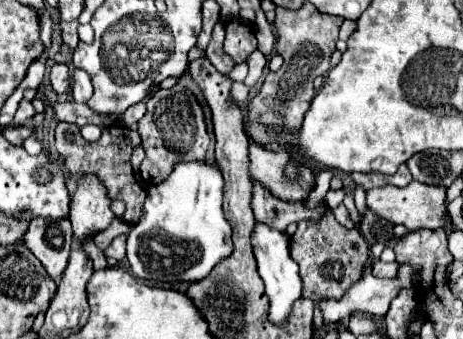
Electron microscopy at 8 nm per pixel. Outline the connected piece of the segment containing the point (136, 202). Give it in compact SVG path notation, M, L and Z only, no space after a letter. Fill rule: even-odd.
M59 121L57 131L55 131L55 147L59 151L59 155L65 161L65 167L71 175L95 175L107 189L109 199L119 199L125 203L125 213L123 213L123 221L129 225L135 225L141 217L141 209L145 203L145 189L137 183L133 167L131 167L131 153L141 145L139 133L135 129L123 127L123 125L111 125L107 129L103 129L101 139L99 141L87 141L81 137L81 131L75 123L65 123ZM65 131L73 131L75 133L75 143L67 143L63 133Z

